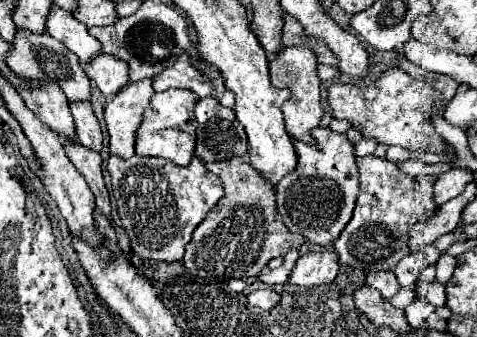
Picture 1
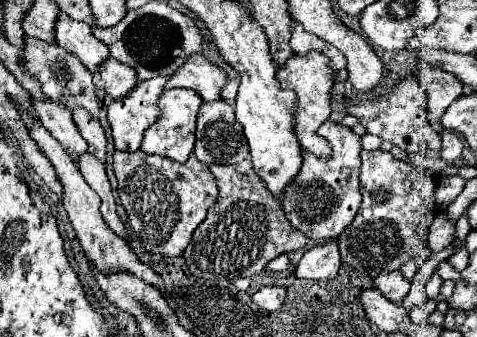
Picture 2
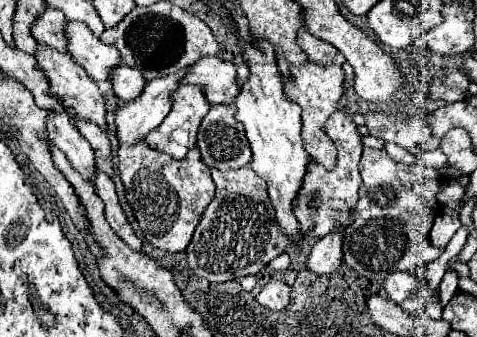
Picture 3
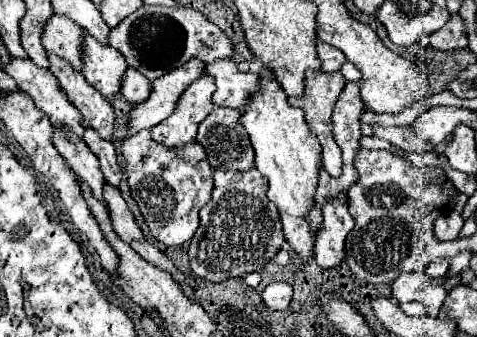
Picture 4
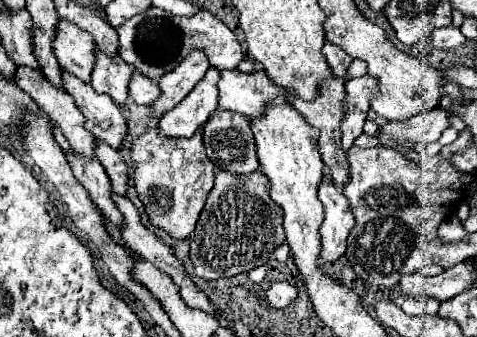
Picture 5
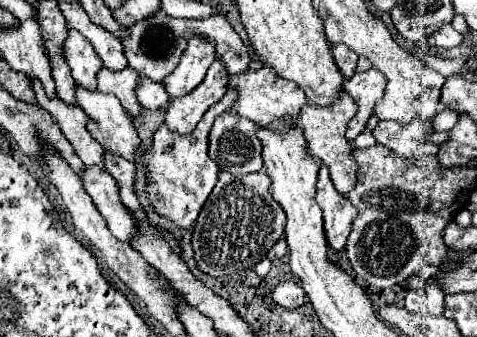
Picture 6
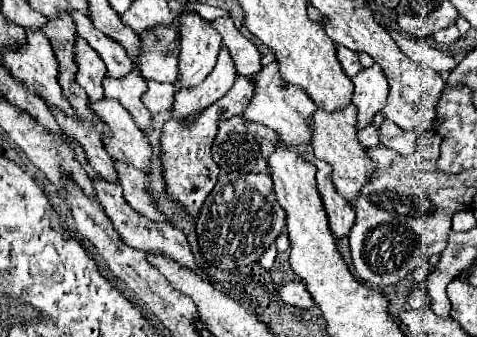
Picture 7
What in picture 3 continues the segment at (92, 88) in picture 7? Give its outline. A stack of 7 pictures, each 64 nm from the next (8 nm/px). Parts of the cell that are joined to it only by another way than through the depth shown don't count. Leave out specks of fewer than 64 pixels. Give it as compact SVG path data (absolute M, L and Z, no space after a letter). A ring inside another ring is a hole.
M48 4L40 14L40 20L32 24L32 36L36 36L38 42L44 42L60 52L68 52L64 40L64 14Z

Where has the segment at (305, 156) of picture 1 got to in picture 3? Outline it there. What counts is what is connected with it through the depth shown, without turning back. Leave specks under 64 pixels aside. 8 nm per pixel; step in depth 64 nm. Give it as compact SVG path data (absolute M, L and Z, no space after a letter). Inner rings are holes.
M336 110L324 124L324 134L328 134L328 138L336 144L338 148L338 158L336 158L336 168L334 170L326 170L324 166L316 164L314 160L308 164L308 172L304 176L304 184L292 204L294 216L300 224L302 234L310 236L310 238L322 238L330 232L340 232L344 230L348 224L352 224L352 212L358 200L358 188L362 184L360 172L358 172L358 162L362 156L362 138L356 130L356 124L352 124L350 116L346 116L344 112Z

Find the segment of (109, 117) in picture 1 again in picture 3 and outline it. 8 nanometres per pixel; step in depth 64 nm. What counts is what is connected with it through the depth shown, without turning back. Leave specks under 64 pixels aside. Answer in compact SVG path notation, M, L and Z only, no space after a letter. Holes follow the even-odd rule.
M186 70L156 78L156 80L148 80L144 90L140 92L140 96L136 100L130 102L122 102L118 104L118 108L114 110L114 122L116 122L116 136L120 144L138 144L140 140L144 140L144 136L154 130L170 112L170 94L176 90L176 86L180 84L180 78L186 74Z

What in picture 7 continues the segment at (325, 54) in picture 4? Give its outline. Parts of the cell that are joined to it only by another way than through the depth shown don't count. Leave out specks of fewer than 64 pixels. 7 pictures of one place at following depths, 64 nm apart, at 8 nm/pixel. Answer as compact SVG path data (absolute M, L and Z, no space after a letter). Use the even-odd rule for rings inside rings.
M338 46L336 52L338 52L338 54L336 54L336 56L338 56L338 62L342 64L342 70L346 72L348 78L356 76L356 74L362 70L362 64L360 64L356 52L352 52L352 50L344 48L344 46Z

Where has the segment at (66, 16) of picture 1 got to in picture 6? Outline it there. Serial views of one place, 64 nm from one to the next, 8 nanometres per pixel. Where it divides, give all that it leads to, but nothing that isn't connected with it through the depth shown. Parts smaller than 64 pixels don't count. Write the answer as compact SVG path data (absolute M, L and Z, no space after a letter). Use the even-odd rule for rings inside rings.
M130 66L120 72L108 72L108 68L100 68L100 72L96 74L98 92L114 94L130 116L140 114L140 104L134 94L138 80L140 80L140 76L136 72L132 72Z

